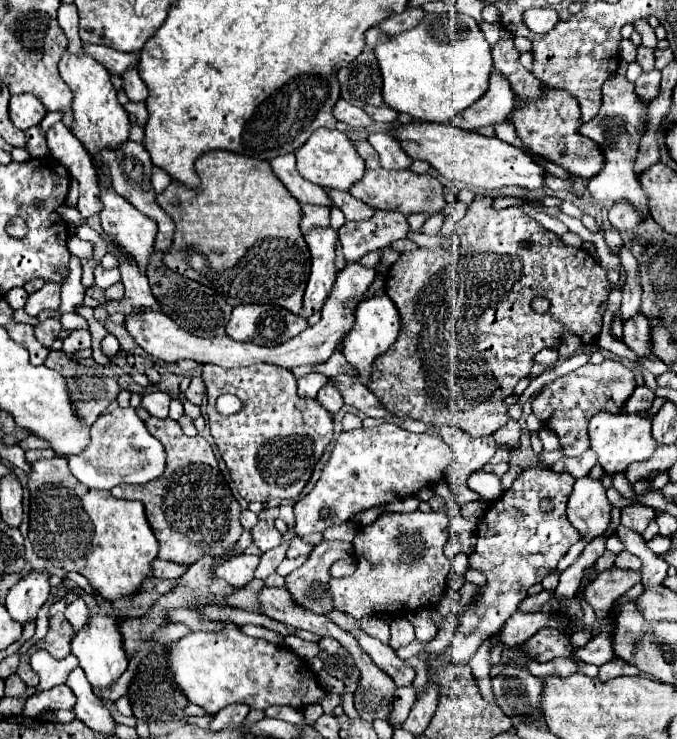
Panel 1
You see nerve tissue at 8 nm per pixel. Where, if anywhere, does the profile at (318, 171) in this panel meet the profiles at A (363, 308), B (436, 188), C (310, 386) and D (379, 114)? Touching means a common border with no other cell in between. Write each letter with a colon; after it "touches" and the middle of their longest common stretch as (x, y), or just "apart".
A: apart
B: touches (364, 166)
C: apart
D: apart

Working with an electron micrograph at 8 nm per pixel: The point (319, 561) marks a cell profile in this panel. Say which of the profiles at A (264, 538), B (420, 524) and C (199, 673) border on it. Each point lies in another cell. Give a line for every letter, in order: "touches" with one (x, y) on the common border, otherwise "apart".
A: apart
B: touches (329, 592)
C: apart

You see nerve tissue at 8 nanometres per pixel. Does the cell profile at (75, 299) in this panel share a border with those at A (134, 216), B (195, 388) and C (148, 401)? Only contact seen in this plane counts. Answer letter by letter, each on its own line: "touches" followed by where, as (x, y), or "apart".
A: apart
B: apart
C: apart

